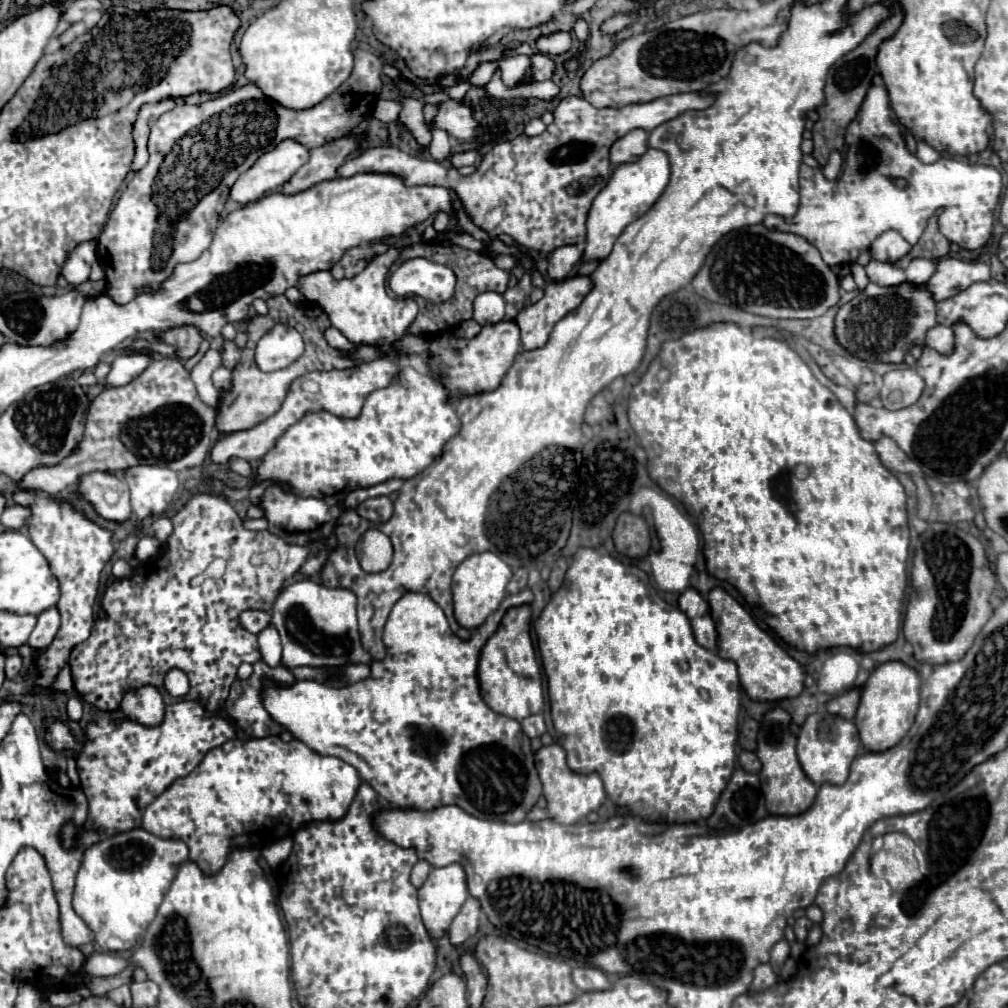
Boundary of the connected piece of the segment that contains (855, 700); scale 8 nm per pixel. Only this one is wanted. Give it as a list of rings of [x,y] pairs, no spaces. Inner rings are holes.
[[[850,689],[850,691],[830,699],[826,703],[826,711],[832,713],[832,715],[840,715],[844,719],[854,719],[858,703],[860,703],[860,691],[858,689]]]

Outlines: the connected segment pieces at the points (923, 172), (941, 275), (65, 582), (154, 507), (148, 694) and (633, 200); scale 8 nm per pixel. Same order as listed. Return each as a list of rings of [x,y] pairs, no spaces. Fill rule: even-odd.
[[[870,85],[866,99],[856,115],[856,119],[846,129],[846,143],[844,143],[844,165],[842,175],[834,181],[824,179],[820,169],[812,169],[808,165],[800,167],[799,194],[800,201],[795,216],[787,221],[790,233],[800,235],[810,241],[820,253],[826,265],[840,265],[840,263],[852,263],[856,257],[850,257],[850,253],[866,251],[872,245],[872,241],[888,231],[896,229],[908,243],[916,243],[932,215],[938,217],[940,233],[948,239],[958,243],[962,249],[980,249],[986,245],[992,233],[994,223],[994,209],[1000,201],[1002,191],[1002,177],[994,167],[988,165],[970,165],[968,162],[942,157],[936,163],[922,163],[918,157],[914,157],[900,135],[898,125],[890,119],[890,105],[888,105],[888,93],[880,85]],[[888,175],[904,177],[908,181],[906,189],[898,189],[890,183]]]
[[[944,257],[938,263],[936,275],[926,283],[932,291],[934,299],[940,301],[944,297],[952,297],[962,289],[968,289],[976,281],[988,281],[990,267],[980,261],[960,261],[952,257]]]
[[[18,491],[14,493],[14,503],[32,507],[32,517],[28,519],[28,531],[32,543],[40,549],[40,553],[46,557],[54,577],[60,583],[60,629],[54,637],[54,641],[38,655],[38,677],[36,685],[42,689],[50,689],[56,681],[56,675],[66,665],[70,651],[86,641],[90,637],[92,625],[94,625],[94,601],[98,597],[98,581],[104,565],[110,561],[114,553],[112,533],[98,527],[90,519],[86,519],[82,513],[74,511],[70,503],[66,501],[54,501],[46,499],[40,493],[28,493]]]
[[[130,467],[124,477],[130,487],[132,509],[140,519],[164,513],[178,491],[178,473],[168,467]]]
[[[140,687],[124,695],[120,709],[132,721],[138,721],[144,727],[156,727],[164,719],[164,699],[156,687]]]
[[[648,149],[638,161],[618,165],[612,173],[608,185],[594,199],[588,219],[586,219],[586,249],[582,253],[582,261],[602,261],[610,255],[614,241],[624,231],[626,225],[640,219],[662,195],[670,179],[668,155],[658,149]]]

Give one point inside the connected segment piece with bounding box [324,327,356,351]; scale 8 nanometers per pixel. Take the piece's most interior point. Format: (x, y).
(333, 336)

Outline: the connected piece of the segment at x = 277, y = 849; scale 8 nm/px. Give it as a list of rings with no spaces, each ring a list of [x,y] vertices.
[[[286,837],[286,839],[280,839],[278,843],[262,849],[262,857],[266,859],[266,863],[270,867],[276,867],[278,863],[284,863],[284,859],[287,860],[290,855],[290,849],[292,849],[292,841]]]

